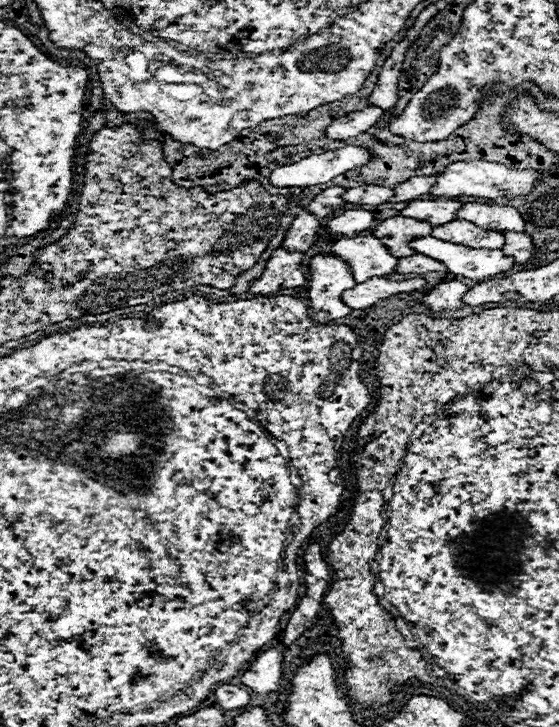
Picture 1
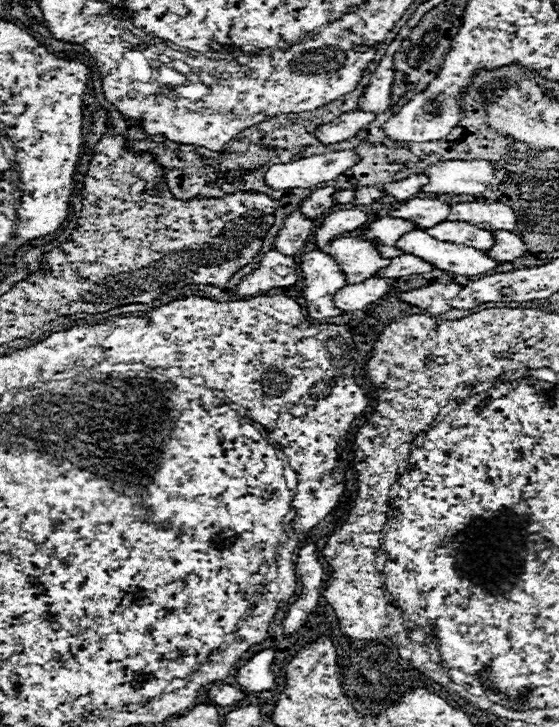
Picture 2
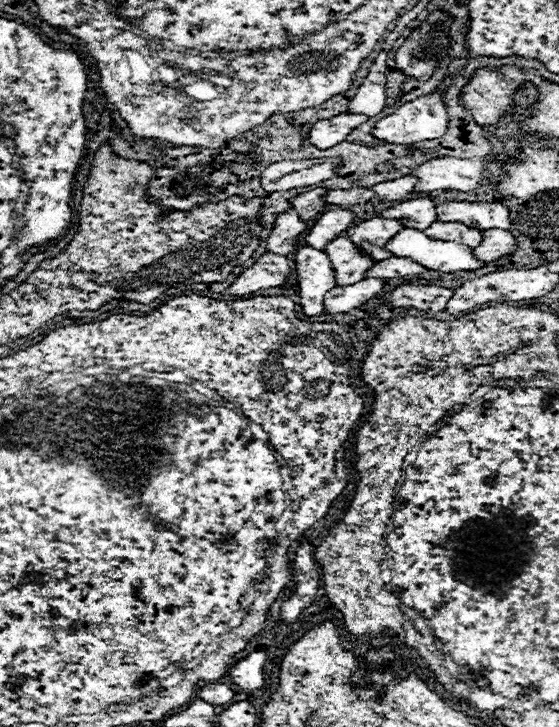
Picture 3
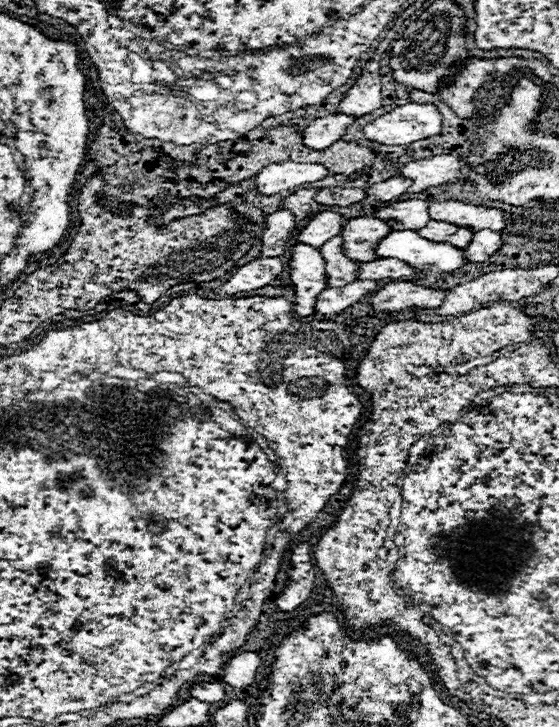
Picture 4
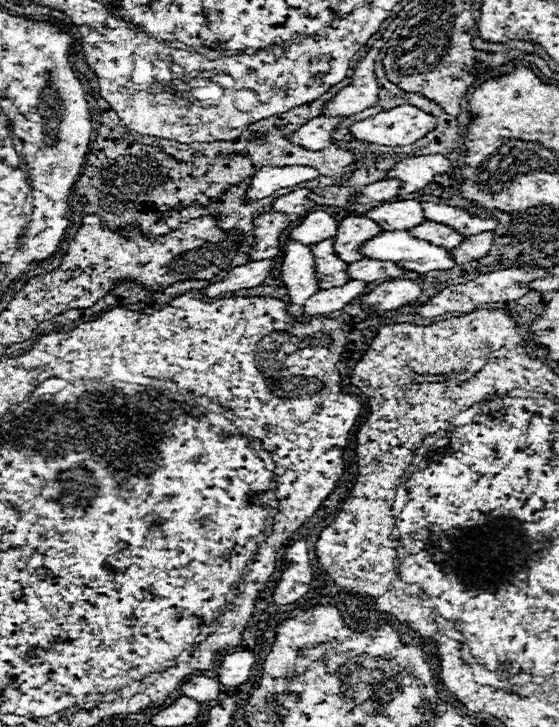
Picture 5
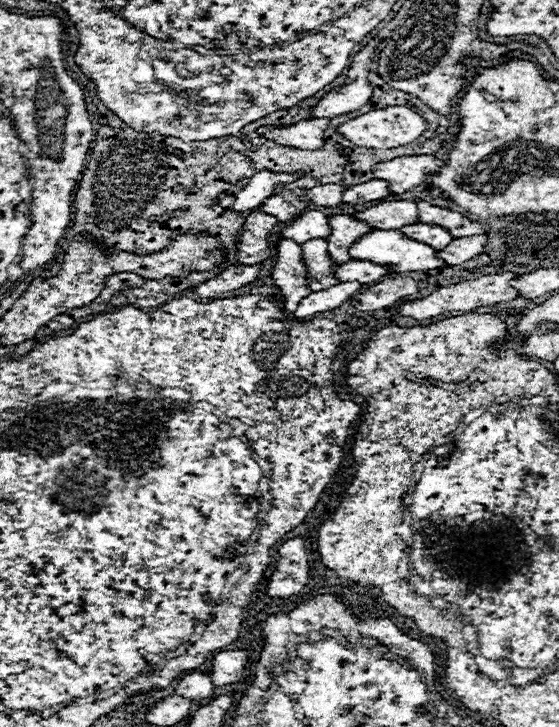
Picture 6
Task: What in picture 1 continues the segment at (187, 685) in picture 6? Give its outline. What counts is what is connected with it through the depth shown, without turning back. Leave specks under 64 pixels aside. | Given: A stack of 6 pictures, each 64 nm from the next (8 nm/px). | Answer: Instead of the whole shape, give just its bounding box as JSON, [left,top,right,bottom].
[214,684,250,710]

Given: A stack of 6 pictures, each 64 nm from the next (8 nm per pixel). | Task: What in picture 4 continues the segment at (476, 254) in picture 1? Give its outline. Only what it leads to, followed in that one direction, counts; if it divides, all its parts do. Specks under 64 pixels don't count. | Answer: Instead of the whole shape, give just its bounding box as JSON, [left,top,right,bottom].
[376,230,468,272]

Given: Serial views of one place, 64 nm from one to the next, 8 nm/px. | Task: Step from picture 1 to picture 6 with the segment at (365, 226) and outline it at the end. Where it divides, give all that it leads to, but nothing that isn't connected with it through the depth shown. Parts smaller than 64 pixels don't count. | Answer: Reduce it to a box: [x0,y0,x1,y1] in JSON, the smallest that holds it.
[280,210,330,244]

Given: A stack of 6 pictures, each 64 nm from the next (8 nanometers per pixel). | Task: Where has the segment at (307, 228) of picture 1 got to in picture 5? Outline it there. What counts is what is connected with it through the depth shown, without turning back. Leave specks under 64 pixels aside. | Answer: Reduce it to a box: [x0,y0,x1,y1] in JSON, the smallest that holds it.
[250,212,290,260]

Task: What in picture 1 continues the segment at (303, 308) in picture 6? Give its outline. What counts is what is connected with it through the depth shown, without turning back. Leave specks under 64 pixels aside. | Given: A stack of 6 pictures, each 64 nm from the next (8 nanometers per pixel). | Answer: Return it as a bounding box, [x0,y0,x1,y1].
[342,278,426,310]

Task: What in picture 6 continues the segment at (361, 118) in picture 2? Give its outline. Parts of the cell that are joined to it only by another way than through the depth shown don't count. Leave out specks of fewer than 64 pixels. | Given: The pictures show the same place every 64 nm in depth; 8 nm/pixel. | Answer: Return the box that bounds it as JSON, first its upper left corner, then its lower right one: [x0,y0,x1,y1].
[260,118,328,150]

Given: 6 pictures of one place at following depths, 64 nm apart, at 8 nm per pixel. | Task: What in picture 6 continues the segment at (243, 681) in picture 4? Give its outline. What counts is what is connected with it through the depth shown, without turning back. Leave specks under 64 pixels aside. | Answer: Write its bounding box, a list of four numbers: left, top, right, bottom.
[210,650,248,686]

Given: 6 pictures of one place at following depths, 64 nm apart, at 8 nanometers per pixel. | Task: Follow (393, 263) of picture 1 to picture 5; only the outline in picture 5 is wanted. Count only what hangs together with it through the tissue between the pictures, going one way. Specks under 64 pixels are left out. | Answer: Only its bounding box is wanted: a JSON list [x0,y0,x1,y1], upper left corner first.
[310,238,348,288]

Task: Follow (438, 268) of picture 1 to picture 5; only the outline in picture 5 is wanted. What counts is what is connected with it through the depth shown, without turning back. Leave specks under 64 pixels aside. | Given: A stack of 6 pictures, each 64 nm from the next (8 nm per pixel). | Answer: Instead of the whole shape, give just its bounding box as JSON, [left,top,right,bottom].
[348,258,406,282]

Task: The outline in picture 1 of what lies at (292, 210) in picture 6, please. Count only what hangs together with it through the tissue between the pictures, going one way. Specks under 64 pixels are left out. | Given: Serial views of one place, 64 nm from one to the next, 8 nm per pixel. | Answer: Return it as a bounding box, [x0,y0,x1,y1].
[306,186,346,218]

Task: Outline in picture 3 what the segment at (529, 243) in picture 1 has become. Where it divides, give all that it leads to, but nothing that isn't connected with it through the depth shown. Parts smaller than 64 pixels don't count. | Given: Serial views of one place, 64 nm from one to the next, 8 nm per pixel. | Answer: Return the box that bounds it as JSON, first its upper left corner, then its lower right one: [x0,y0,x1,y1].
[474,230,516,262]

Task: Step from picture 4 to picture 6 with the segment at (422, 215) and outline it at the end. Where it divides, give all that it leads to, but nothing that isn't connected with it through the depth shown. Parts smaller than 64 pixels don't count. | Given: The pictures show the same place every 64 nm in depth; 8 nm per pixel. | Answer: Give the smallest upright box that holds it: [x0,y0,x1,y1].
[356,200,418,228]

